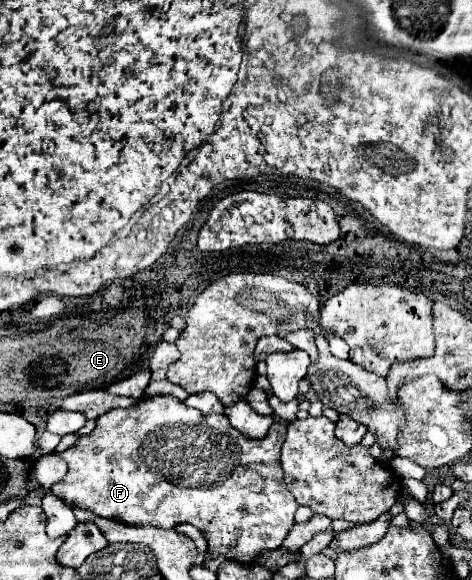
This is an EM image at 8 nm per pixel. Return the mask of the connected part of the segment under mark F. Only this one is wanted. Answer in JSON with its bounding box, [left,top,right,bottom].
[51,396,297,564]

